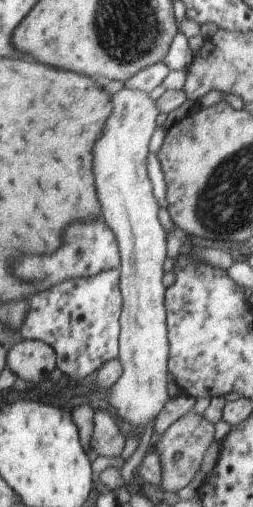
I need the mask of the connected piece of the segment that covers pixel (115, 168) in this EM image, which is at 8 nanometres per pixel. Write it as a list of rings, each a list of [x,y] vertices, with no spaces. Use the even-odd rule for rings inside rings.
[[[127,87],[117,92],[113,99],[114,112],[107,120],[104,134],[95,151],[95,181],[99,189],[99,201],[103,201],[103,219],[114,230],[118,238],[122,264],[120,265],[120,286],[124,297],[122,309],[122,333],[120,336],[120,354],[124,372],[119,381],[101,396],[108,400],[125,425],[143,427],[151,421],[157,421],[158,415],[171,399],[169,393],[170,353],[169,331],[167,331],[167,309],[165,309],[165,291],[163,285],[165,272],[170,268],[168,232],[159,219],[159,201],[155,197],[153,183],[147,173],[149,159],[149,143],[158,126],[160,111],[156,101],[147,92],[132,90]]]

